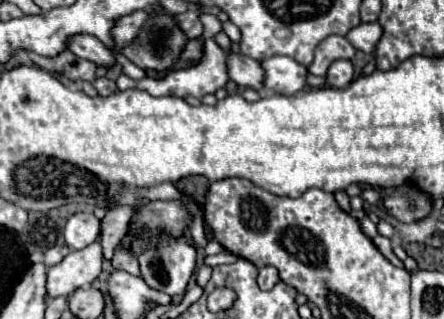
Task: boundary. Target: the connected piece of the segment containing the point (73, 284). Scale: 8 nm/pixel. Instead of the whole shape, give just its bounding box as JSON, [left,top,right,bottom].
[47,241,103,299]

